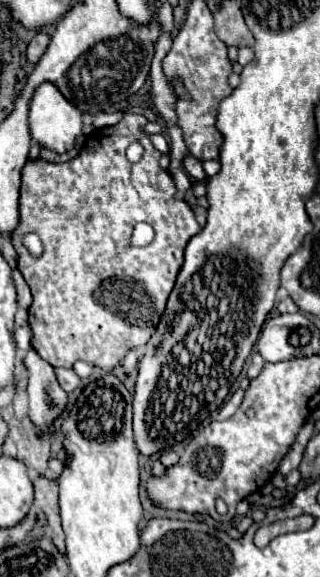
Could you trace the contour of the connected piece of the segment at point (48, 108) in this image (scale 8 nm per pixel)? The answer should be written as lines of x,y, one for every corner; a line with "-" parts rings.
43,83
33,93
31,105
29,105
29,129
31,137
45,149
55,153
65,153
75,147
77,137
81,135
81,111
71,105
53,83

